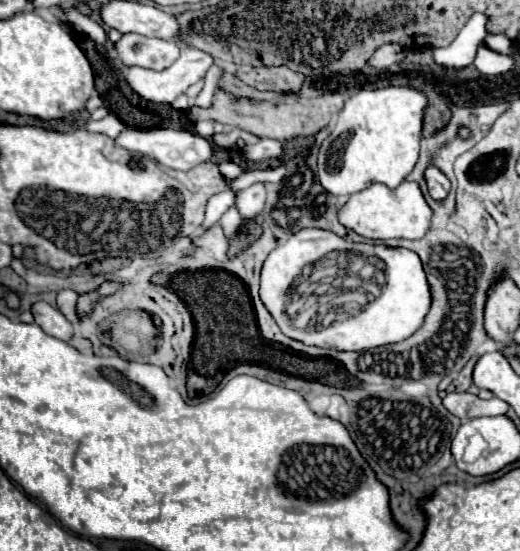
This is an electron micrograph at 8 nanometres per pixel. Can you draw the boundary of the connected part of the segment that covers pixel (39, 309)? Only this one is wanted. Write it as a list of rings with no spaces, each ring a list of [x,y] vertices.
[[[37,302],[31,308],[31,312],[35,316],[35,322],[43,328],[45,334],[49,334],[53,338],[59,338],[63,342],[69,342],[73,338],[73,324],[59,310],[51,308],[45,302]]]

